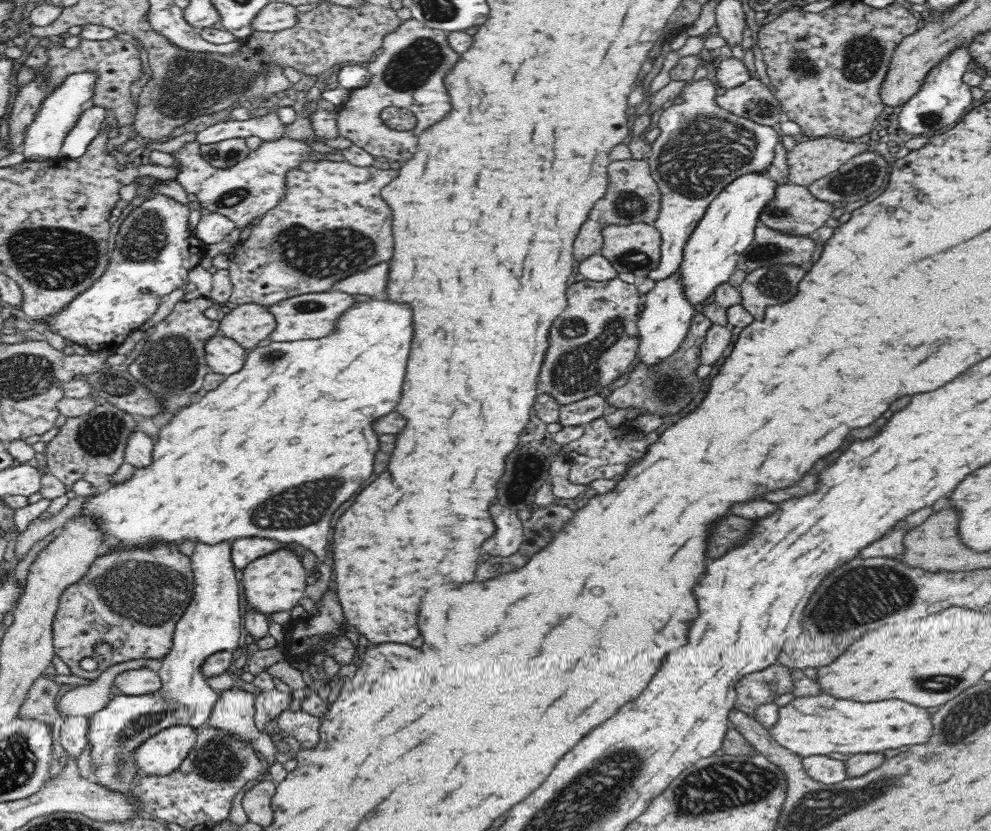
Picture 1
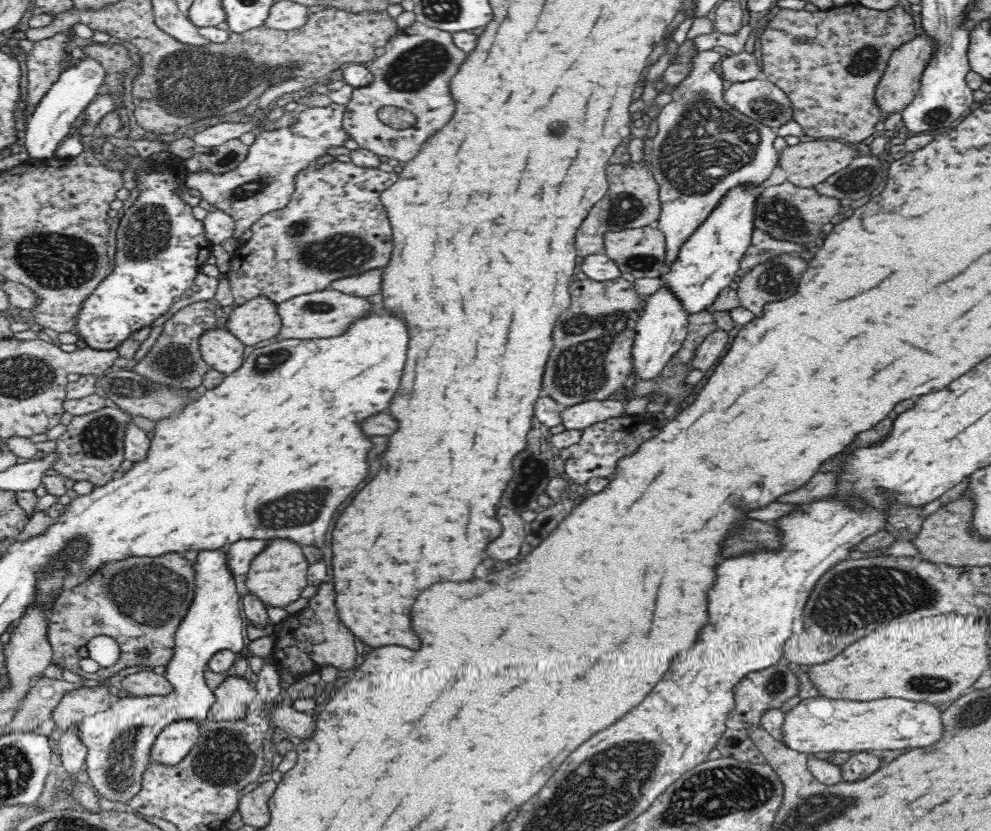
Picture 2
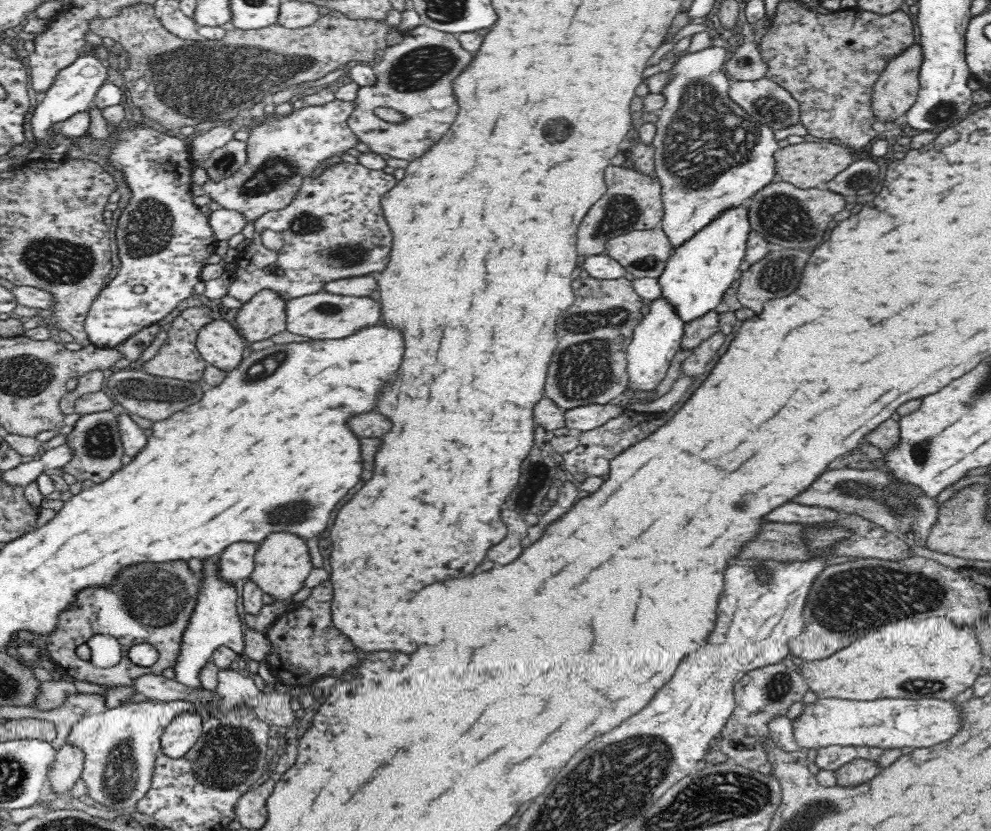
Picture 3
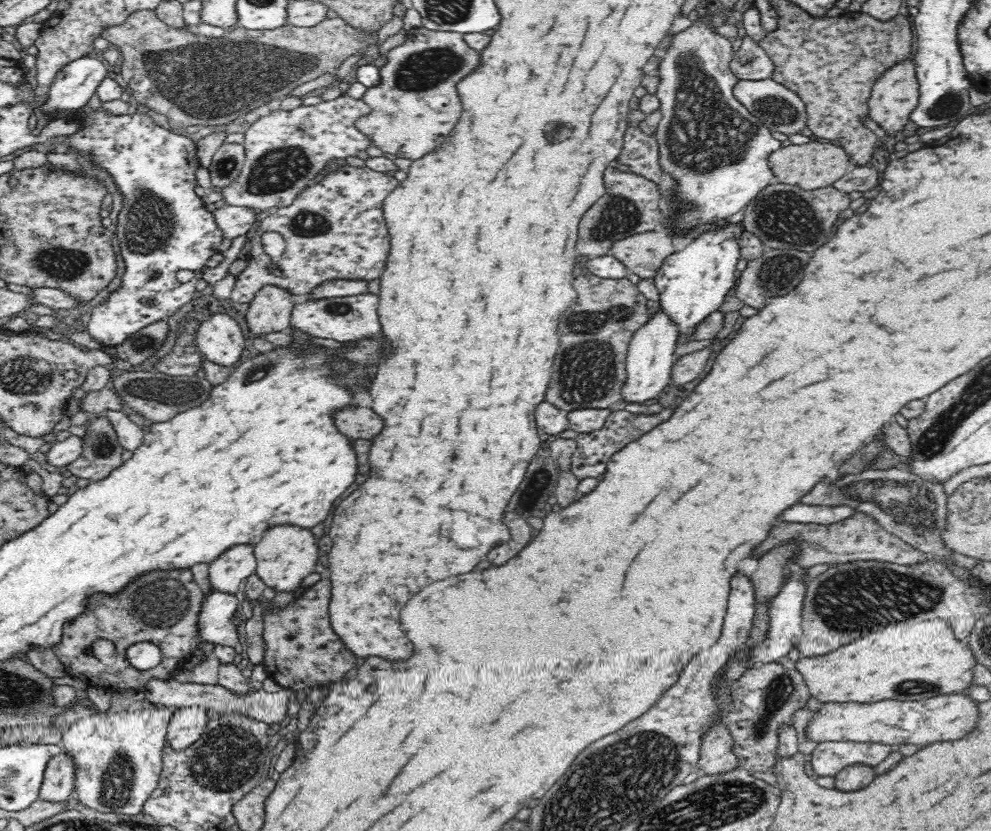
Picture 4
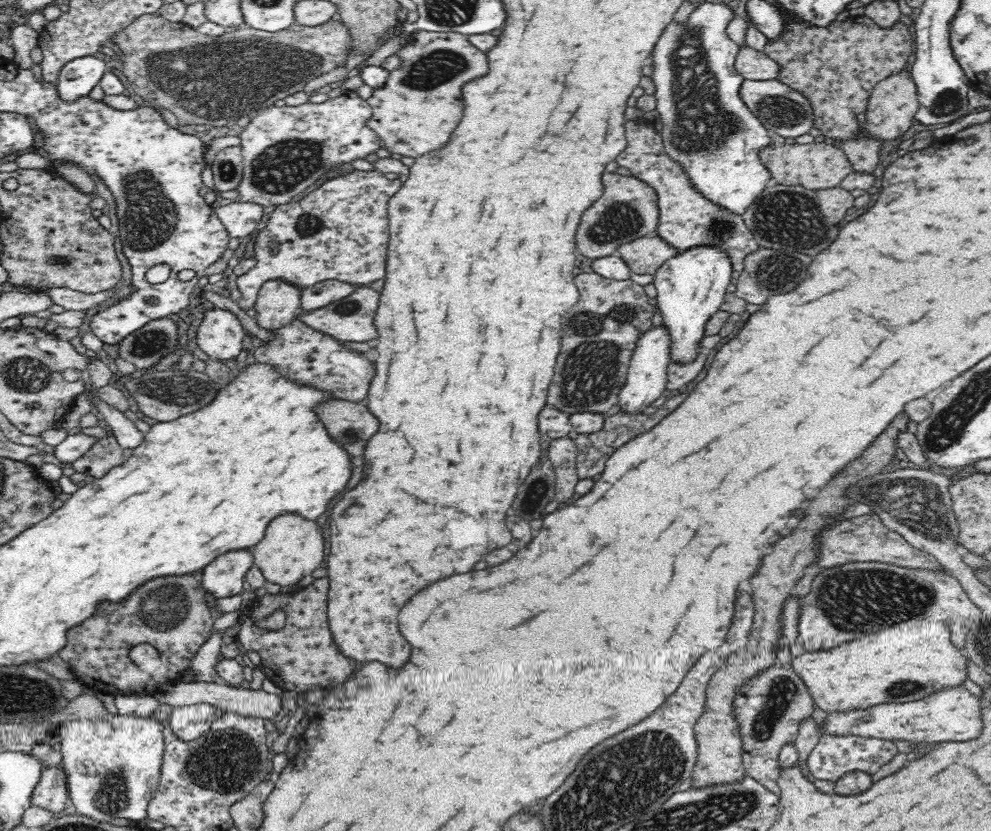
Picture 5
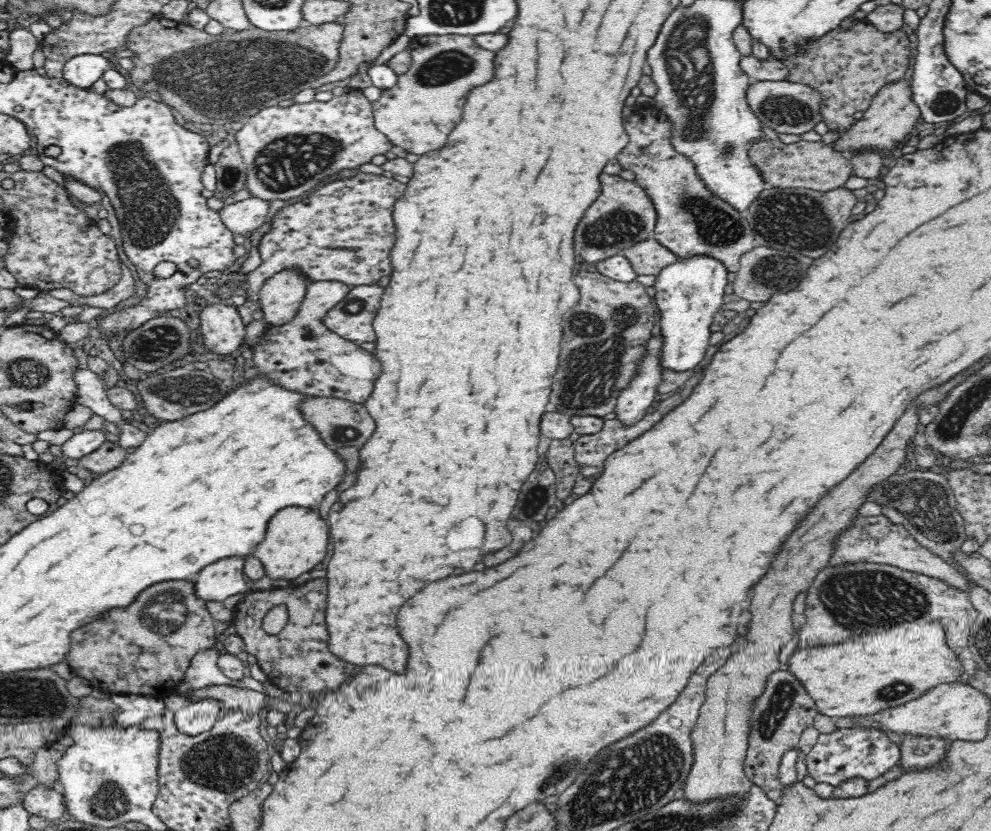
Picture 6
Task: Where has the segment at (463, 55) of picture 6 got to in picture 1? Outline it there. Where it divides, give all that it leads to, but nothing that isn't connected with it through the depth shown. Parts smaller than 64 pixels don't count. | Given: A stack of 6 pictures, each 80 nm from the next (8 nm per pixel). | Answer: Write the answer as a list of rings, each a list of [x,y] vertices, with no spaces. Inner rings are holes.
[[[412,17],[401,21],[396,30],[386,34],[382,54],[368,64],[372,78],[368,86],[352,90],[350,98],[337,106],[338,136],[348,138],[375,157],[384,156],[399,162],[410,160],[416,154],[418,136],[450,112],[450,96],[446,94],[442,78],[460,56],[449,47],[446,36],[446,31],[434,30]],[[388,106],[411,110],[418,118],[416,128],[398,132],[386,126],[380,113]]]

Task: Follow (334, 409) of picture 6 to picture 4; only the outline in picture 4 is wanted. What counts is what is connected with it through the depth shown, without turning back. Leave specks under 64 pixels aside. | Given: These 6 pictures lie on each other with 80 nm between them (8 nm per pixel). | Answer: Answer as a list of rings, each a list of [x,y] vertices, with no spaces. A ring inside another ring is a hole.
[[[344,408],[334,414],[336,428],[350,440],[374,438],[382,432],[384,420],[370,408]]]

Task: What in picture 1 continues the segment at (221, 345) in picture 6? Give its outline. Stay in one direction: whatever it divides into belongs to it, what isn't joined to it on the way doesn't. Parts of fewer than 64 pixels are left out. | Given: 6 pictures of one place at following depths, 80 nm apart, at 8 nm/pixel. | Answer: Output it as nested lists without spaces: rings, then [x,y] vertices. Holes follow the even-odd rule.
[[[218,335],[206,345],[205,360],[211,373],[227,377],[242,370],[247,354],[234,340]]]

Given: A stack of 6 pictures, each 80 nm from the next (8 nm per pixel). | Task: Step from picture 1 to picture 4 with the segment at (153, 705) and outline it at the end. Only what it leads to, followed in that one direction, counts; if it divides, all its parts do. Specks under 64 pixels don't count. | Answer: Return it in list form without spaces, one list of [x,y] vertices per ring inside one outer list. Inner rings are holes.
[[[210,587],[208,594],[203,594],[203,604],[198,614],[198,646],[186,656],[182,669],[193,670],[206,659],[204,645],[222,645],[232,647],[241,653],[244,646],[240,642],[238,629],[232,622],[234,613],[239,607],[234,594],[220,592]],[[139,705],[124,709],[120,712],[110,713],[108,711],[98,712],[95,715],[90,715],[86,718],[78,719],[74,721],[65,731],[62,731],[61,744],[63,745],[63,750],[67,752],[70,756],[73,756],[75,762],[75,794],[77,799],[88,806],[88,809],[98,812],[114,812],[116,814],[126,814],[126,815],[138,815],[142,814],[142,807],[148,800],[152,790],[156,790],[156,784],[158,784],[158,776],[160,776],[160,770],[162,770],[162,751],[163,746],[166,744],[166,732],[172,718],[173,712],[180,709],[180,706],[149,706],[147,708],[141,707]]]

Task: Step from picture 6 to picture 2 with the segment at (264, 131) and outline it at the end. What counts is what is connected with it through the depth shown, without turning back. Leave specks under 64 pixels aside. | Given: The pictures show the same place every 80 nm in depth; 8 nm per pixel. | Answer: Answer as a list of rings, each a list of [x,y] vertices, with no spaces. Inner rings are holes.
[[[331,103],[326,107],[310,107],[299,112],[296,123],[290,128],[280,128],[274,132],[261,132],[252,146],[249,146],[247,157],[234,170],[224,174],[214,174],[205,168],[184,173],[182,184],[188,189],[200,192],[205,200],[216,211],[222,211],[234,219],[234,234],[239,238],[264,214],[278,210],[288,204],[294,192],[294,176],[315,163],[318,156],[324,156],[328,148],[342,146],[348,138],[343,130],[345,105]]]

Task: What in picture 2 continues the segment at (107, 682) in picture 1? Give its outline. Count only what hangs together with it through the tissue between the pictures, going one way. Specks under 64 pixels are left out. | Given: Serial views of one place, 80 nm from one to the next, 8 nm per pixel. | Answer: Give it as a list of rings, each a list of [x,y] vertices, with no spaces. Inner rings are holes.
[[[102,680],[96,686],[78,687],[66,692],[52,712],[55,726],[64,732],[70,724],[108,710],[114,699],[108,687]]]

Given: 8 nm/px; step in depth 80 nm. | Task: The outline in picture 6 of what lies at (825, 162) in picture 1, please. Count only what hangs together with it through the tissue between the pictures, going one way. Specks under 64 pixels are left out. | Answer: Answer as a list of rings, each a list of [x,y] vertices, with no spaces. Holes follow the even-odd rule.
[[[801,140],[791,144],[760,141],[749,148],[749,157],[759,168],[765,182],[776,188],[808,188],[828,192],[842,187],[853,174],[849,156],[838,152],[834,147],[827,146],[822,141]]]

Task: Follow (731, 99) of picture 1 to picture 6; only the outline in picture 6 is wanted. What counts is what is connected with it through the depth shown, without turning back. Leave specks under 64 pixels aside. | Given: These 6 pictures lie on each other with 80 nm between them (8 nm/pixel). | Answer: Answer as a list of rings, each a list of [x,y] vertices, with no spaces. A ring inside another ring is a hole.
[[[754,80],[748,84],[744,95],[762,126],[777,133],[802,135],[822,121],[818,107],[820,93],[806,85],[786,80]]]

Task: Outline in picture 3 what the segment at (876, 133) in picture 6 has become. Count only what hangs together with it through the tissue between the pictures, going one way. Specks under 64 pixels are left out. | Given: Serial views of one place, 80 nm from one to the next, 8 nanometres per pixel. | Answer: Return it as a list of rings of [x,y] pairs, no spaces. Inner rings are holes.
[[[920,43],[906,47],[900,54],[890,58],[881,77],[874,83],[871,96],[871,105],[874,114],[886,121],[896,121],[898,116],[905,114],[906,110],[914,104],[919,91],[919,68],[923,63],[923,50]]]

